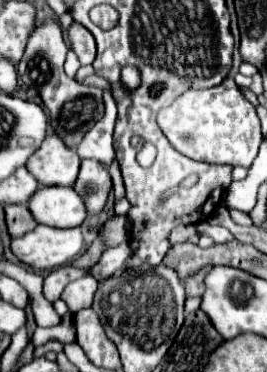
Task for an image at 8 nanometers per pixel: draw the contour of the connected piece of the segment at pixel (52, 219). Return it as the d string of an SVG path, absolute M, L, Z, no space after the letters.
M38 187L28 209L38 223L50 227L78 227L86 219L82 197L72 187Z

